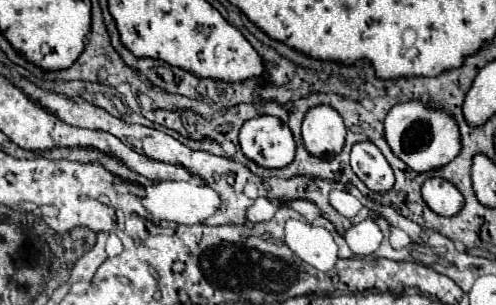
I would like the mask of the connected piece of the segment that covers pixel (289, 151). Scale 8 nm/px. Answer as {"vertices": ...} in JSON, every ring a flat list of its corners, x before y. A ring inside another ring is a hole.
{"vertices":[[267,115,243,123,239,145,247,159,267,169,283,169,295,157,295,141,289,127]]}

